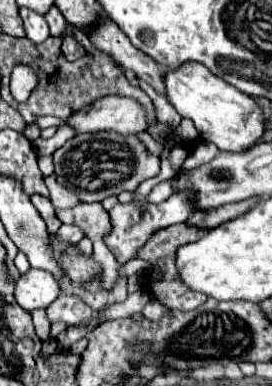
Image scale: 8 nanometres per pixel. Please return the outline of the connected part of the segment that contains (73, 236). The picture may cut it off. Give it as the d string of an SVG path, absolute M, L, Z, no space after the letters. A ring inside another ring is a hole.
M62 224L55 236L71 243L78 243L82 238L84 238L85 234L76 225Z

